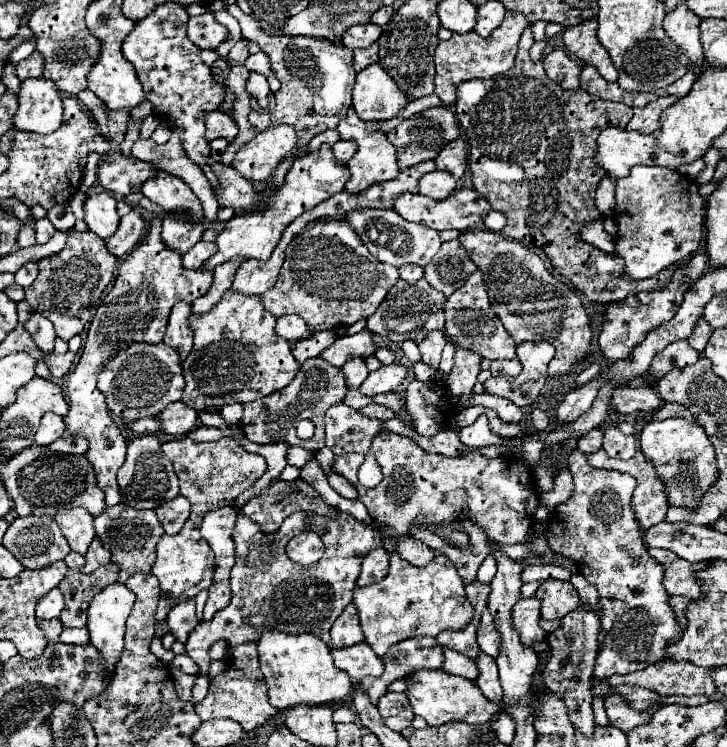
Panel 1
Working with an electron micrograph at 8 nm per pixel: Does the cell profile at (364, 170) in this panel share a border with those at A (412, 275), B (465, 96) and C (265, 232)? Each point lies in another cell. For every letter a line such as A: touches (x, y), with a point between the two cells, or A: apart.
A: apart
B: apart
C: touches (349, 176)

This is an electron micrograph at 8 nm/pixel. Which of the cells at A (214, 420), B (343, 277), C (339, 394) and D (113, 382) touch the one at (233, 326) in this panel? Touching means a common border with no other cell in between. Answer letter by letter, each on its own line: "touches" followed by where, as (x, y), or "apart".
A: touches (207, 410)
B: touches (265, 308)
C: touches (275, 390)
D: touches (184, 380)

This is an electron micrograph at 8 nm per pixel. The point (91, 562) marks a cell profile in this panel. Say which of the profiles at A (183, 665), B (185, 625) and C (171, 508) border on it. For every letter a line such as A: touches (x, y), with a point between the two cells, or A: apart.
A: apart
B: apart
C: apart

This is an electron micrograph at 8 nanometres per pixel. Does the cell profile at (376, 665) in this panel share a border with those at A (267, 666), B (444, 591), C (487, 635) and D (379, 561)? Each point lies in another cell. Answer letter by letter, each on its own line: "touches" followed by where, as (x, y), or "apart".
A: touches (340, 668)
B: touches (372, 648)
C: apart
D: apart

